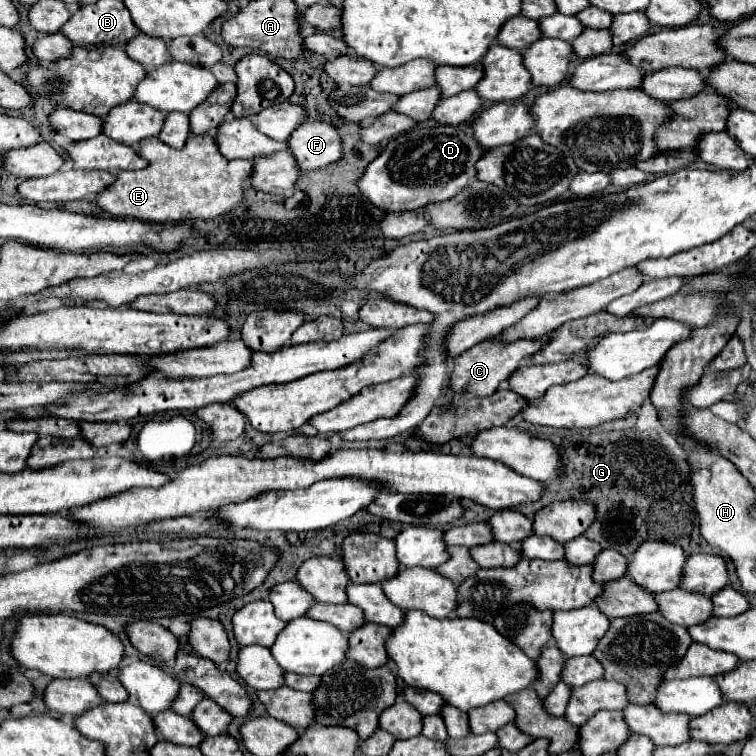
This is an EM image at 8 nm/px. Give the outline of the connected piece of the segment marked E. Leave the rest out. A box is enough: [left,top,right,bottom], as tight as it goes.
[95,135,251,221]

